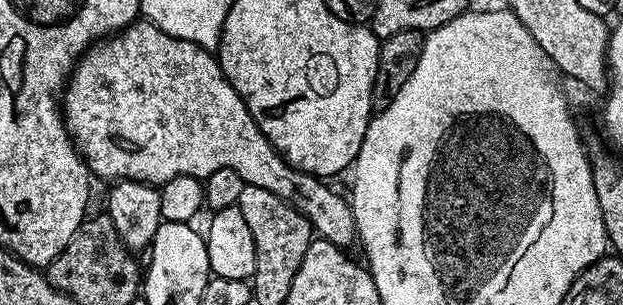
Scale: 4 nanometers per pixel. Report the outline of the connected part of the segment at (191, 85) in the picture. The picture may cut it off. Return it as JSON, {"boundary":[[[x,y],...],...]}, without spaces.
{"boundary":[[[135,20],[130,23],[124,30],[119,30],[116,34],[111,34],[109,38],[101,39],[94,43],[85,54],[79,58],[74,69],[70,71],[70,77],[64,87],[64,93],[60,98],[62,107],[62,116],[66,123],[66,130],[70,134],[70,139],[74,141],[74,147],[78,149],[82,159],[86,162],[91,175],[95,179],[107,178],[107,183],[113,184],[121,179],[136,180],[137,182],[149,182],[150,185],[161,187],[163,183],[172,180],[176,176],[190,176],[199,180],[205,180],[212,172],[217,172],[219,168],[232,168],[232,172],[238,173],[242,177],[247,186],[255,186],[256,188],[264,188],[268,192],[272,192],[276,196],[280,196],[289,202],[290,205],[297,208],[302,215],[310,221],[313,233],[319,238],[326,238],[332,244],[343,248],[350,248],[355,244],[358,237],[358,229],[356,228],[356,220],[354,219],[354,209],[350,207],[349,201],[345,197],[342,198],[336,191],[330,187],[323,179],[316,178],[312,174],[306,174],[303,170],[297,170],[295,166],[291,166],[270,141],[264,136],[264,132],[260,132],[260,128],[256,124],[256,120],[248,112],[248,108],[244,104],[244,100],[236,92],[236,88],[232,88],[232,84],[228,84],[228,80],[224,76],[224,72],[220,68],[217,57],[211,51],[200,48],[196,44],[192,44],[188,40],[180,40],[168,36],[168,32],[164,32],[160,28],[153,26],[151,22],[145,20]]]}

